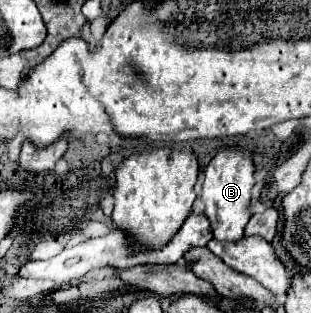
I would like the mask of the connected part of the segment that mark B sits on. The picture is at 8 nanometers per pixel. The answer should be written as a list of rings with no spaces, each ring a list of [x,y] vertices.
[[[222,148],[210,160],[204,170],[202,182],[202,202],[206,204],[206,218],[210,220],[214,240],[218,242],[238,242],[244,236],[244,226],[252,216],[252,200],[256,178],[254,178],[254,164],[250,152],[242,148]]]

